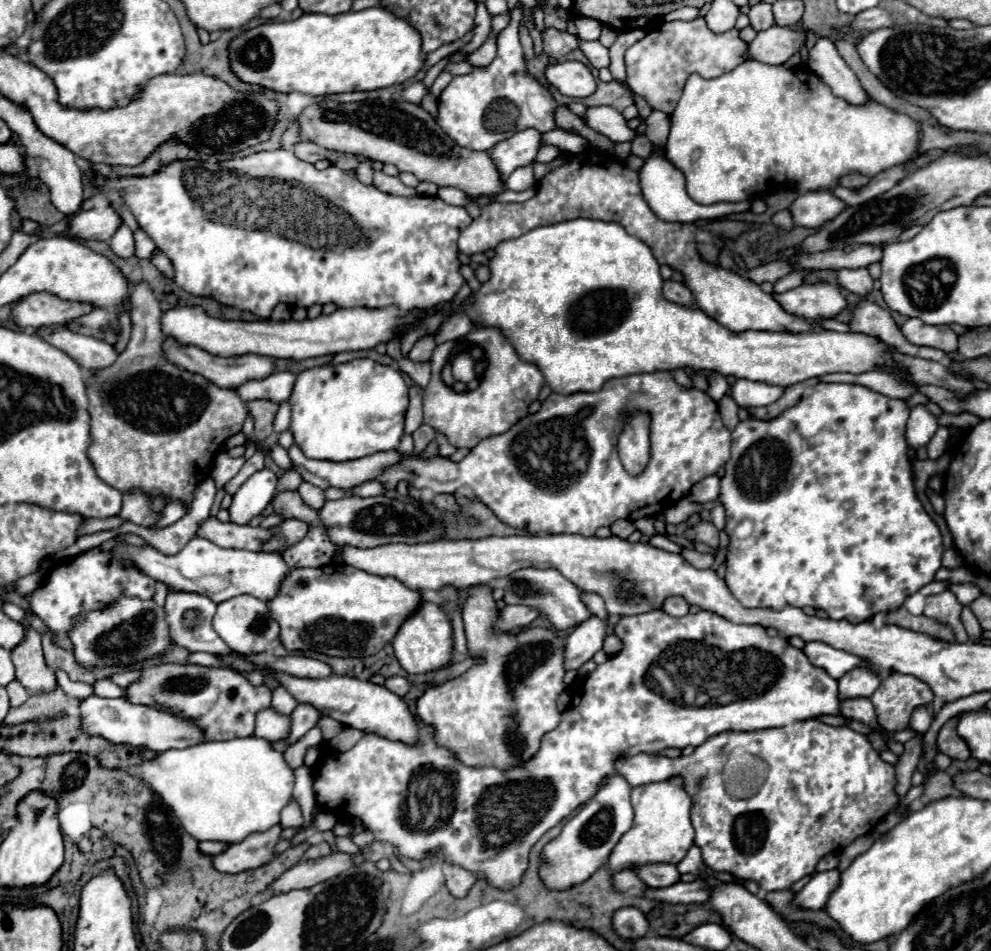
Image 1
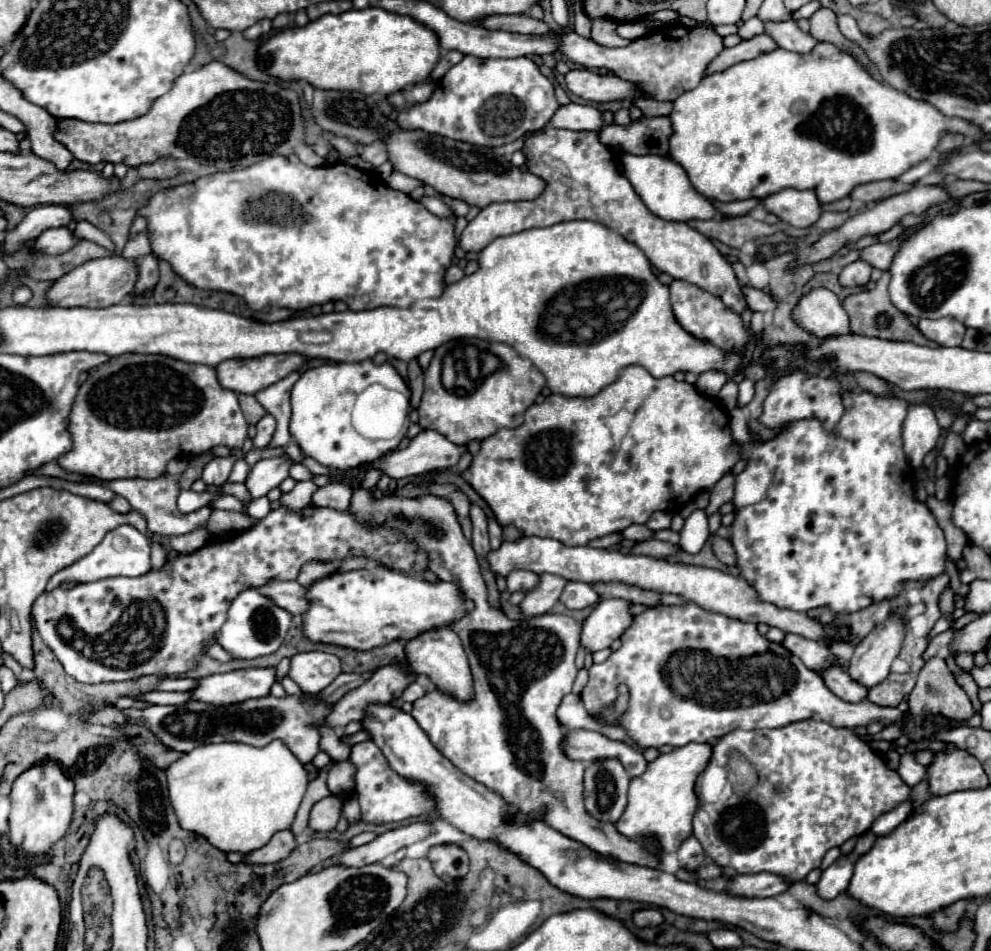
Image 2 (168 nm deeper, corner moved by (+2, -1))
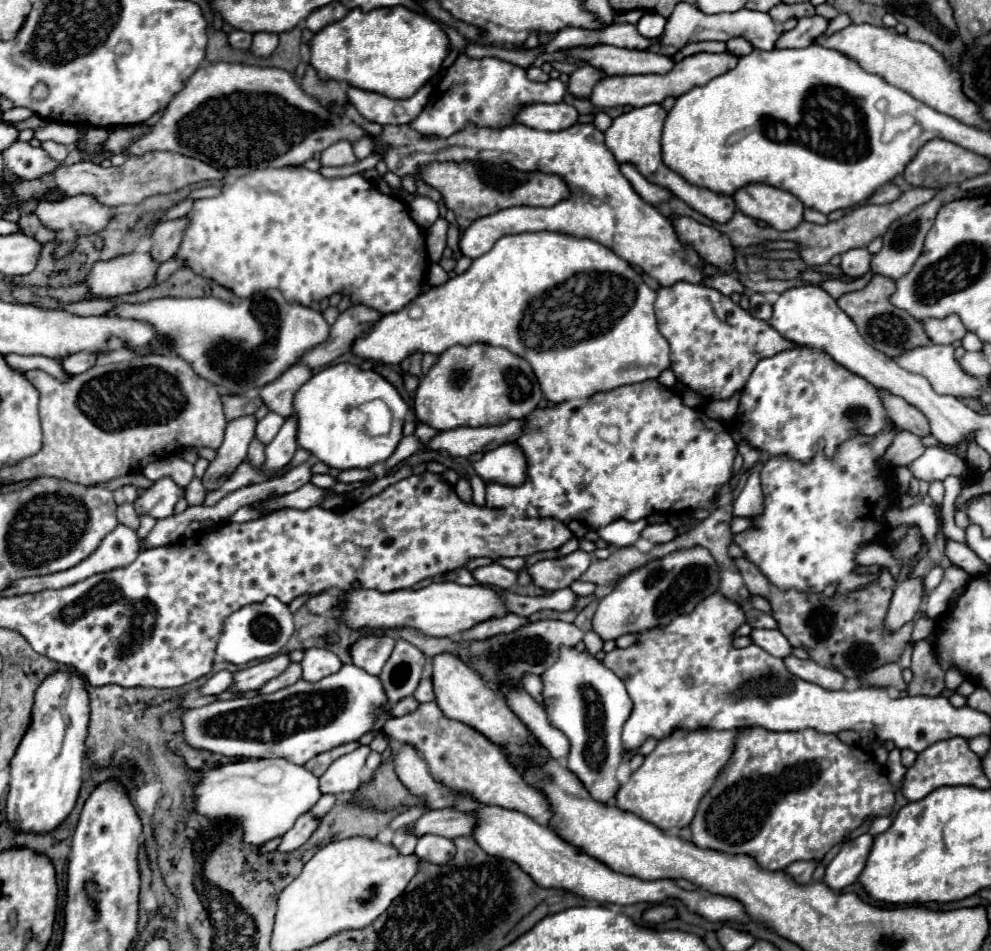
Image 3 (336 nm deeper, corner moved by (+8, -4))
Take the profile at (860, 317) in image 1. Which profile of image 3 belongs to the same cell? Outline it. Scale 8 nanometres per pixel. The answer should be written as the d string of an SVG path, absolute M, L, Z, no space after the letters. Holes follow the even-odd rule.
M874 275L864 289L846 293L838 299L838 307L856 323L864 341L888 357L900 357L900 353L906 353L908 349L924 347L930 343L928 335L924 333L922 323L916 321L910 313L904 313L904 309L896 309L890 303L890 295L894 291L896 291L896 283L892 279Z

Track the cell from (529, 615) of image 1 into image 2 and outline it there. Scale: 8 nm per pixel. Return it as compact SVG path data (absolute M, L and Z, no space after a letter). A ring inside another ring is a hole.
M542 574L540 584L536 590L526 594L526 598L520 602L520 610L524 616L540 616L552 610L552 606L558 602L562 588L566 586L566 580L554 574Z

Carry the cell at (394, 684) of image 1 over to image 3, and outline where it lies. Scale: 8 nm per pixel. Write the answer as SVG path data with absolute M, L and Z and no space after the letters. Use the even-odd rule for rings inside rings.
M424 677L418 685L418 689L414 691L414 697L420 701L420 703L426 703L426 701L434 701L434 689L432 689L432 677Z

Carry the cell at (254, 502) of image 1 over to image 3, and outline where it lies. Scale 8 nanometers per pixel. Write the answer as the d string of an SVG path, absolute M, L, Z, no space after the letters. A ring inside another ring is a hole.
M296 415L286 417L284 425L280 427L278 435L272 439L272 443L266 447L266 463L262 467L264 473L280 471L284 465L288 465L298 449L296 441Z

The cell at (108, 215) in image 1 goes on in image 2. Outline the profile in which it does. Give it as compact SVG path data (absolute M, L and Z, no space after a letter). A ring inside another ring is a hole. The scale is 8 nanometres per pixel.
M60 226L60 228L50 228L46 232L42 232L36 238L34 250L42 252L42 254L64 254L66 250L74 248L82 238L78 238L70 228Z

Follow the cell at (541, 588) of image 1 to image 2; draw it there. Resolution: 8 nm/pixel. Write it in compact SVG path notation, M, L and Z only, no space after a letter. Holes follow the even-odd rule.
M514 570L508 574L506 582L508 582L510 592L530 592L540 582L540 576L528 570Z

